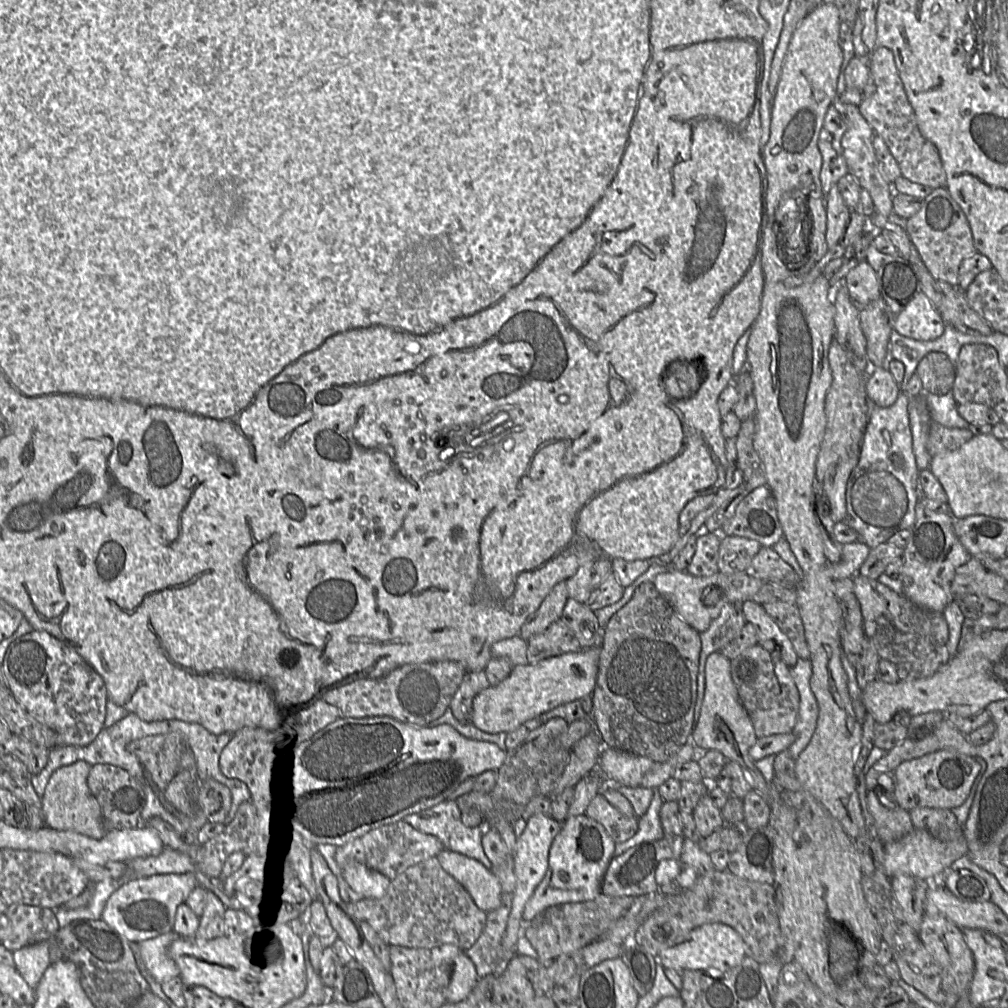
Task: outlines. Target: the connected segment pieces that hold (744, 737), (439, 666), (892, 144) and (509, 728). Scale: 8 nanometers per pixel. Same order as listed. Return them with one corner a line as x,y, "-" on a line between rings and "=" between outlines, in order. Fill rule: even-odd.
720,651
710,654
705,665
705,693
698,722
691,734
691,740
698,750
717,750
728,761
738,763
752,786
752,790
764,796
768,802
772,784
765,780
749,755
749,749
757,741
752,721
742,705
737,688
731,676
730,659
=
454,661
406,664
384,677
357,679
334,688
321,699
335,706
341,718
388,716
410,726
427,726
449,708
466,673
466,669
=
877,46
869,59
870,81
875,85
873,94
859,105
859,111
874,133
880,136
897,161
901,177
936,189
945,187
946,173
936,146
920,132
914,110
908,100
895,64
892,51
=
593,646
535,664
514,666
504,681
484,689
474,698
470,723
487,733
509,733
560,705
592,698
600,653
601,647

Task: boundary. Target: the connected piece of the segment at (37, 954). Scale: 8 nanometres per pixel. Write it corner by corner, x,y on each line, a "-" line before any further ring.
38,942
14,951
13,958
16,970
32,989
36,989
51,964
48,942

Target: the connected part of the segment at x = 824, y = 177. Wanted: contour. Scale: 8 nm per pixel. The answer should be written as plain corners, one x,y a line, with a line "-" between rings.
823,127
820,130
817,145
822,156
820,182
826,199
832,185
837,184
840,178
848,174
848,168
843,154
833,147
833,136

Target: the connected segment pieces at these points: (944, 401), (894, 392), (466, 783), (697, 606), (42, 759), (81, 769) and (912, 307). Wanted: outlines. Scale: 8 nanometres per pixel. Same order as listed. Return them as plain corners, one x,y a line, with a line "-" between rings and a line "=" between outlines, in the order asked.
951,391
936,395
925,393
929,413
933,422
951,428
967,428
969,422
958,412
958,404
=
886,365
870,369
865,390
869,403
880,407
892,405
901,391
=
467,778
447,797
447,800
429,809
407,815
403,818
403,821
422,833
437,837
443,843
445,849
476,859
487,869
492,870
492,863
482,846
484,826
480,825
472,828
465,826
461,821
462,812
455,801
458,797
471,792
473,786
474,778
=
668,571
658,574
653,581
656,589
669,601
677,614
699,633
709,628
725,604
751,600
765,583
745,571
734,574
717,572
711,576
694,576
688,571
=
15,735
3,745
3,750
23,762
30,775
36,775
44,769
50,753
50,749
=
80,760
55,770
41,797
45,826
55,830
74,831
93,839
101,839
109,830
103,820
101,807
87,786
91,765
=
922,292
916,294
893,320
894,331
918,341
935,340
945,328
941,314

